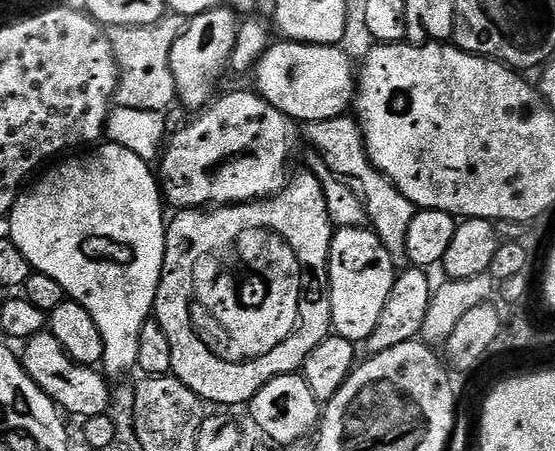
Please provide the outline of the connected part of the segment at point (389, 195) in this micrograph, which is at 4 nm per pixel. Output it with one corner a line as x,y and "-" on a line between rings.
344,115
333,119
306,122
301,129
301,137
309,143
312,150
324,157
325,163
332,169
333,175
347,184
359,197
366,213
366,220
370,228
381,239
385,251
397,263
407,256
405,238
409,235
409,223
413,223
417,206
387,178
384,173
377,171
363,145
363,132
359,128
358,120
354,116

